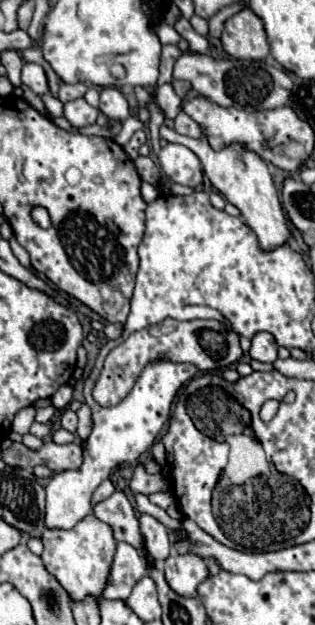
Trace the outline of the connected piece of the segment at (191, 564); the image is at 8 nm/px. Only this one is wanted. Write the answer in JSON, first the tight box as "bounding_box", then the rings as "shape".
{"bounding_box":[164,553,210,597],"shape":[[[172,553],[166,559],[164,571],[168,585],[184,597],[196,597],[196,587],[210,575],[206,561],[194,553],[178,553],[176,557]]]}

